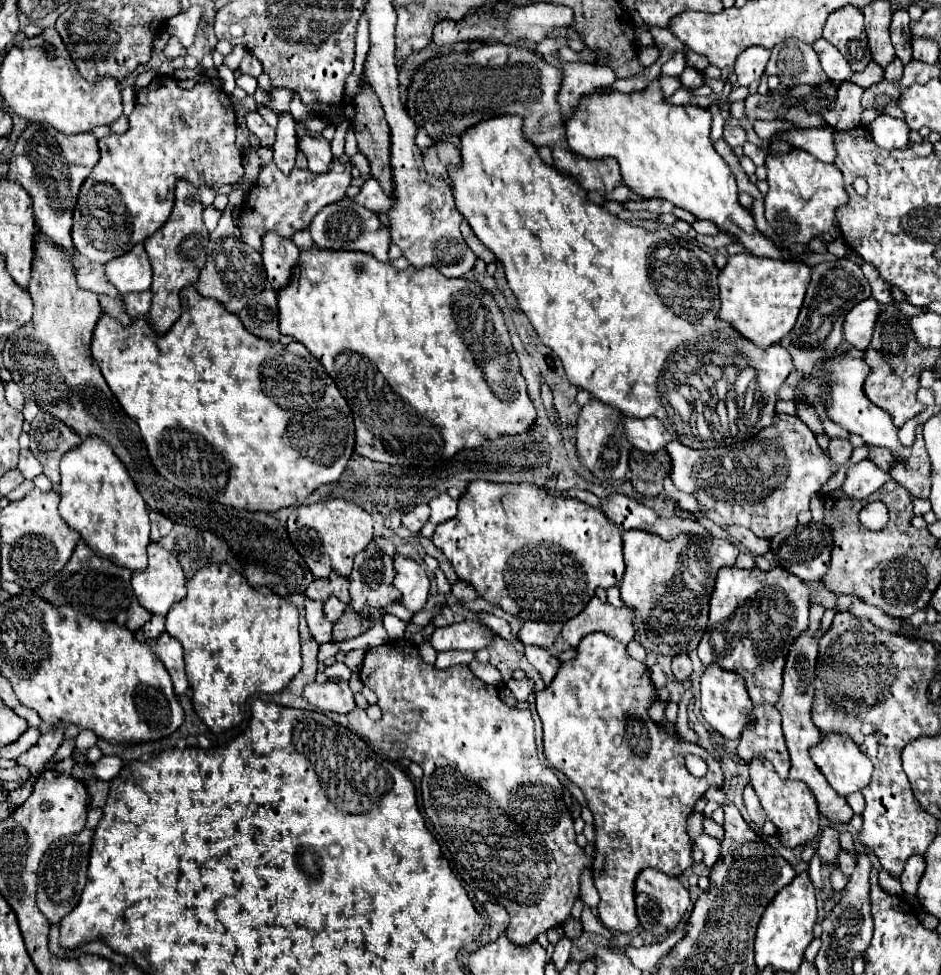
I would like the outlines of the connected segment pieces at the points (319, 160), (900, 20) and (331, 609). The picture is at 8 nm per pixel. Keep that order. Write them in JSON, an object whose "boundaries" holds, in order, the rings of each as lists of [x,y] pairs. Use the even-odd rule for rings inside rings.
{"boundaries":[[[[297,123],[297,133],[299,133],[299,149],[305,153],[305,157],[309,161],[309,169],[313,173],[327,173],[327,169],[333,161],[329,141],[323,139],[319,133],[317,135],[307,133],[299,123]]],[[[905,9],[901,11],[895,11],[893,13],[893,21],[891,21],[891,41],[893,41],[893,47],[897,51],[897,57],[901,59],[903,65],[911,63],[913,57],[911,57],[911,31],[909,31],[909,15]]],[[[329,597],[329,599],[325,601],[325,617],[327,617],[331,623],[339,621],[339,615],[343,615],[345,609],[347,609],[347,605],[341,603],[337,597]]]]}

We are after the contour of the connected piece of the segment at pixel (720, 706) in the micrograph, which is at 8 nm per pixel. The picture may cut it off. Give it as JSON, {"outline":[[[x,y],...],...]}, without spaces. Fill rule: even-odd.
{"outline":[[[719,665],[705,669],[705,675],[701,677],[701,713],[717,733],[721,733],[725,739],[739,739],[745,729],[753,729],[753,721],[749,719],[751,709],[753,703],[747,695],[743,677],[725,671]]]}

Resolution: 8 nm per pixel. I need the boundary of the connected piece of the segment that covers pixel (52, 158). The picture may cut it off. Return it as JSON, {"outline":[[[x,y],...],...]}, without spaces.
{"outline":[[[31,123],[21,133],[9,159],[7,179],[17,181],[31,195],[37,227],[43,235],[47,235],[59,249],[65,249],[65,253],[71,257],[75,255],[75,245],[71,241],[71,221],[79,187],[85,183],[97,161],[99,147],[97,139],[91,133],[65,137],[53,127],[43,127],[39,123]]]}

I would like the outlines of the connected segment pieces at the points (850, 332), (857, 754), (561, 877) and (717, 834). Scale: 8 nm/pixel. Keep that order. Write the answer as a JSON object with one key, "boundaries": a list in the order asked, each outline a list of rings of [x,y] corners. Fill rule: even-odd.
{"boundaries":[[[[873,297],[857,303],[847,315],[843,323],[843,335],[849,345],[865,351],[871,343],[871,335],[875,329],[875,321],[879,317],[881,305]]],[[[847,735],[823,737],[811,749],[811,759],[829,785],[843,797],[861,791],[871,781],[871,761]]],[[[407,641],[385,643],[385,645],[369,649],[365,653],[365,661],[363,661],[363,667],[361,667],[359,675],[361,675],[363,685],[369,687],[379,697],[379,707],[383,711],[383,719],[381,721],[373,721],[367,716],[364,709],[356,706],[351,713],[347,714],[349,729],[359,735],[359,737],[363,737],[373,747],[381,749],[385,753],[385,757],[389,757],[389,759],[407,757],[407,759],[411,759],[413,763],[417,763],[423,769],[423,779],[421,779],[423,811],[425,811],[427,819],[431,821],[435,833],[441,837],[441,841],[449,849],[455,873],[469,885],[469,889],[473,891],[475,899],[479,903],[495,901],[495,903],[503,905],[507,909],[507,913],[511,915],[511,923],[507,927],[509,941],[513,941],[515,945],[529,945],[529,943],[533,943],[537,939],[537,935],[541,935],[547,929],[553,929],[553,927],[559,927],[561,923],[565,923],[567,917],[571,915],[571,907],[573,907],[575,899],[579,899],[579,875],[589,865],[589,859],[587,859],[585,851],[575,843],[573,819],[571,819],[571,815],[569,815],[569,811],[565,807],[565,801],[563,801],[563,785],[559,783],[557,775],[549,767],[543,767],[541,761],[537,759],[531,711],[529,709],[511,709],[511,707],[507,707],[499,699],[497,689],[493,685],[487,685],[481,679],[477,679],[469,671],[467,665],[453,665],[451,669],[443,669],[441,671],[441,669],[435,669],[435,667],[423,663],[421,657],[417,655],[417,647],[413,643],[407,643]]],[[[703,815],[703,831],[705,831],[707,835],[723,841],[723,827],[721,827],[719,823],[715,823],[711,817],[705,817],[705,815]]]]}

